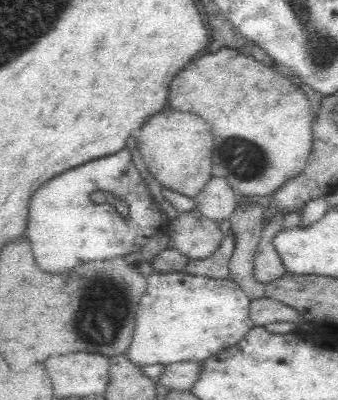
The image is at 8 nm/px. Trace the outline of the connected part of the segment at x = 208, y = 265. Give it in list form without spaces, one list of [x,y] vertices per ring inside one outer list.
[[[229,232],[227,236],[224,236],[219,248],[209,258],[189,259],[187,266],[181,271],[208,276],[212,279],[229,279],[228,264],[234,251],[234,242],[233,233]]]

